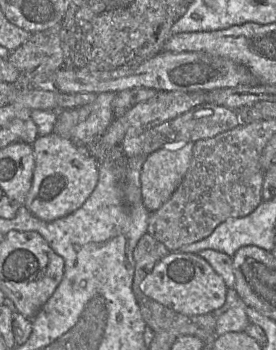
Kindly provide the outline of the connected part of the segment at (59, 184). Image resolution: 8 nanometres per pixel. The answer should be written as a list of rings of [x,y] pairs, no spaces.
[[[56,133],[38,136],[32,144],[35,155],[33,182],[24,206],[37,218],[53,221],[80,208],[95,189],[99,163],[88,152],[88,146],[77,146]]]

